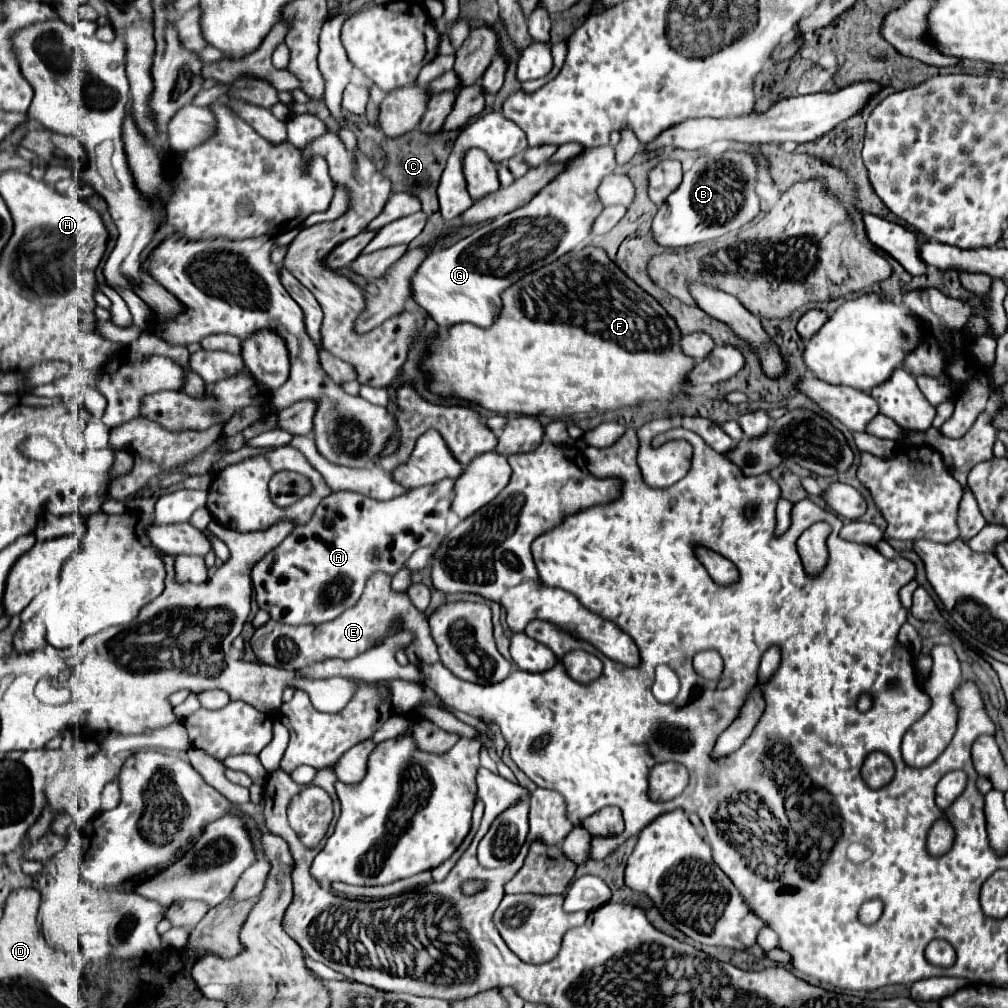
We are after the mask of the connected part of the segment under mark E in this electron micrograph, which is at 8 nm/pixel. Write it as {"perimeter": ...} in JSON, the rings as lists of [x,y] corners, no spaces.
{"perimeter":[[[375,573],[373,577],[369,577],[361,599],[349,611],[343,611],[337,619],[329,623],[289,627],[287,623],[275,623],[273,619],[269,619],[265,625],[255,629],[251,637],[251,649],[261,663],[281,667],[281,669],[303,669],[331,657],[351,659],[355,655],[369,651],[373,643],[385,631],[389,631],[395,617],[401,617],[401,625],[405,631],[409,629],[415,633],[415,641],[409,647],[405,647],[409,661],[419,667],[437,663],[439,655],[437,655],[435,641],[429,637],[429,623],[425,615],[413,607],[407,593],[391,591],[391,577],[385,573]]]}

